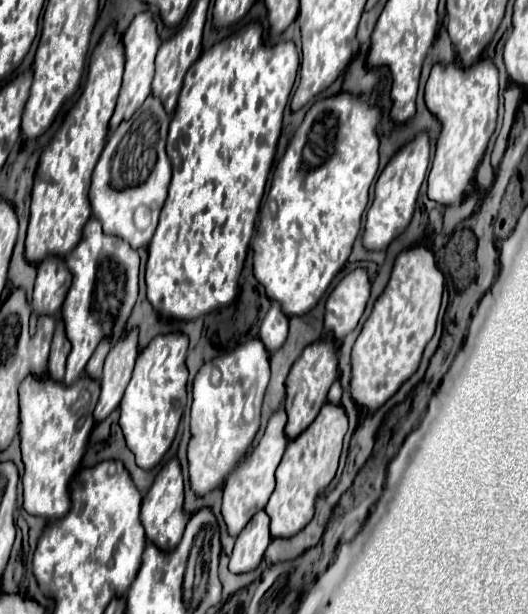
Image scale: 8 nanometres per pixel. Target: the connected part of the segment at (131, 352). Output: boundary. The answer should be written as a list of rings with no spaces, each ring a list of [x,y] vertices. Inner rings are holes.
[[[137,327],[127,331],[109,351],[101,377],[101,397],[93,411],[95,421],[103,421],[121,401],[125,387],[131,379],[131,371],[137,359]]]

